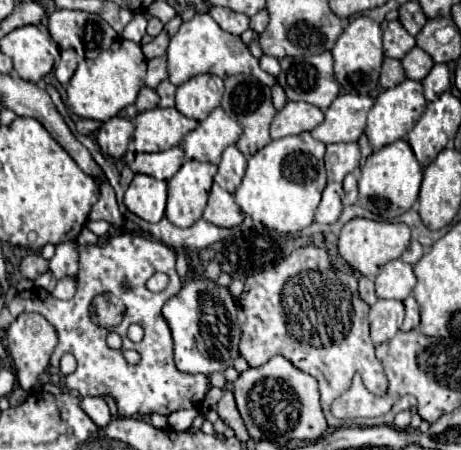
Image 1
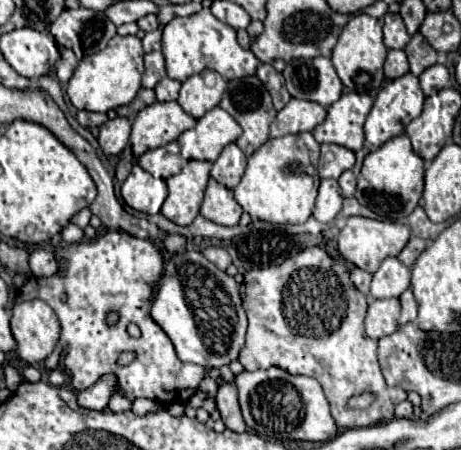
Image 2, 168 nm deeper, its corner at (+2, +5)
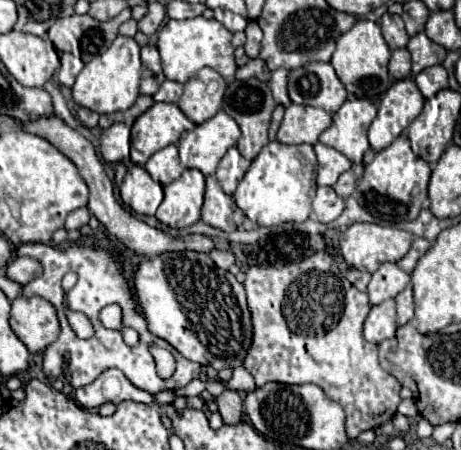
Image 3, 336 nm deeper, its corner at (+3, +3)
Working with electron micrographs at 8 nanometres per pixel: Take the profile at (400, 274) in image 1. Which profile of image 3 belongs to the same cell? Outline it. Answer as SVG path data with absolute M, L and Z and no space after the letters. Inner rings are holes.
M382 263L378 271L372 273L368 283L370 305L380 305L386 299L396 297L410 283L410 275L404 273L396 263Z

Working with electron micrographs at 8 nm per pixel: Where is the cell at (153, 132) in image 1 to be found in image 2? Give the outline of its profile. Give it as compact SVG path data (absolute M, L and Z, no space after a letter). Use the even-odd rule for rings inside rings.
M177 101L153 103L141 109L133 121L131 145L133 155L141 157L145 151L163 147L175 141L183 131L195 127L195 119L187 115Z

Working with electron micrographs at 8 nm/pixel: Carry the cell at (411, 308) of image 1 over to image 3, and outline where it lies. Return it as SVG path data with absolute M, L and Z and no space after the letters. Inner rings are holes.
M408 285L408 287L396 297L396 309L398 309L398 325L406 325L406 323L414 317L412 285Z

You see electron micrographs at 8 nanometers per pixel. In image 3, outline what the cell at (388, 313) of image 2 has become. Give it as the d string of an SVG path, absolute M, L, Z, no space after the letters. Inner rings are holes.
M388 299L370 309L370 315L364 321L364 339L370 343L380 343L394 337L396 329L396 303L394 299Z

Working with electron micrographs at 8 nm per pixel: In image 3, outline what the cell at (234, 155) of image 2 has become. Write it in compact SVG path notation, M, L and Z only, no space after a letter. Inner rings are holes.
M232 147L222 157L222 161L212 177L216 177L216 181L218 181L218 185L222 185L224 193L228 193L234 199L233 194L236 191L238 181L244 177L248 167L250 167L250 161L244 159L236 147Z

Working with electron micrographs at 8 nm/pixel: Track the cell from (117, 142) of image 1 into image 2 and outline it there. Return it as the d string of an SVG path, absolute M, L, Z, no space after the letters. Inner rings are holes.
M115 117L115 119L109 119L107 123L101 125L97 141L99 141L105 155L119 155L129 141L129 133L131 133L129 119Z

